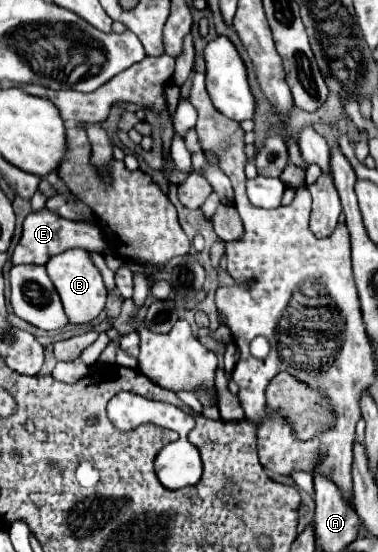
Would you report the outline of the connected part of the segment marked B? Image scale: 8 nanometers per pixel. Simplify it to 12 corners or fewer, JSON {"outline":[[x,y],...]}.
{"outline":[[71,249],[47,261],[65,315],[89,323],[107,289],[89,253]]}

